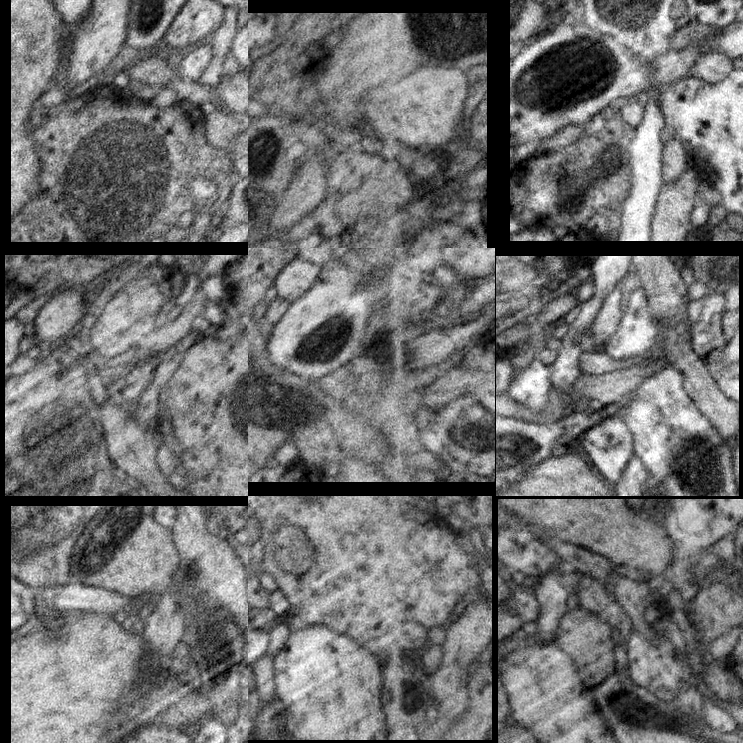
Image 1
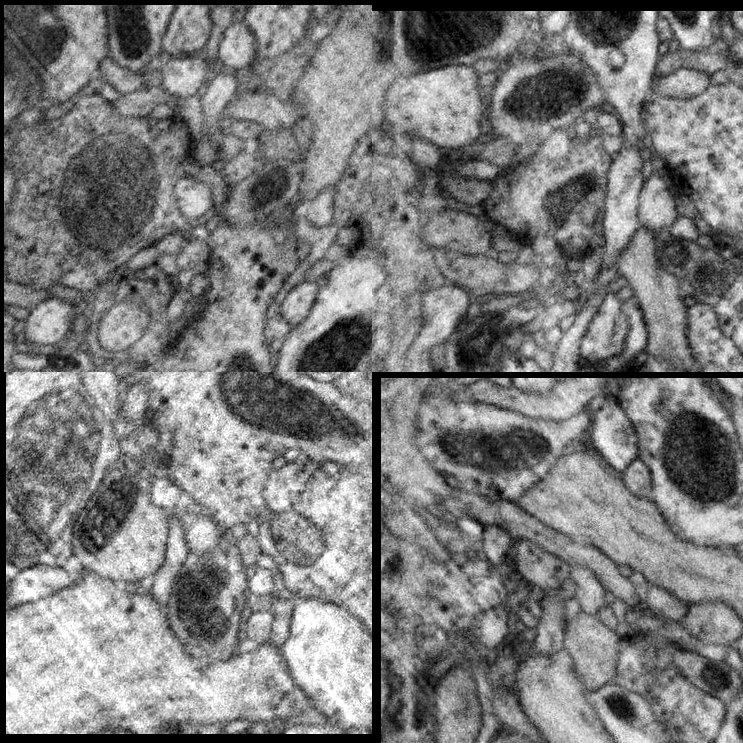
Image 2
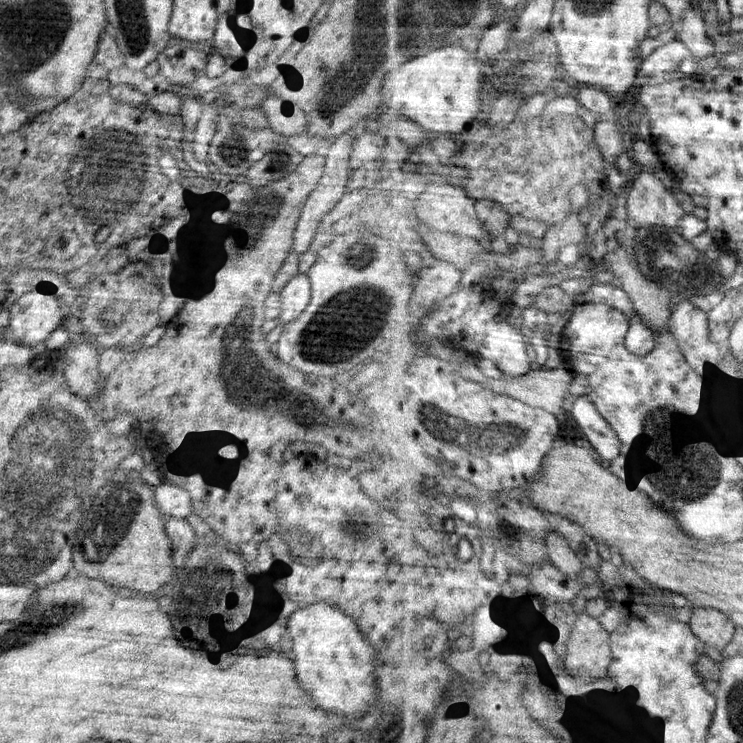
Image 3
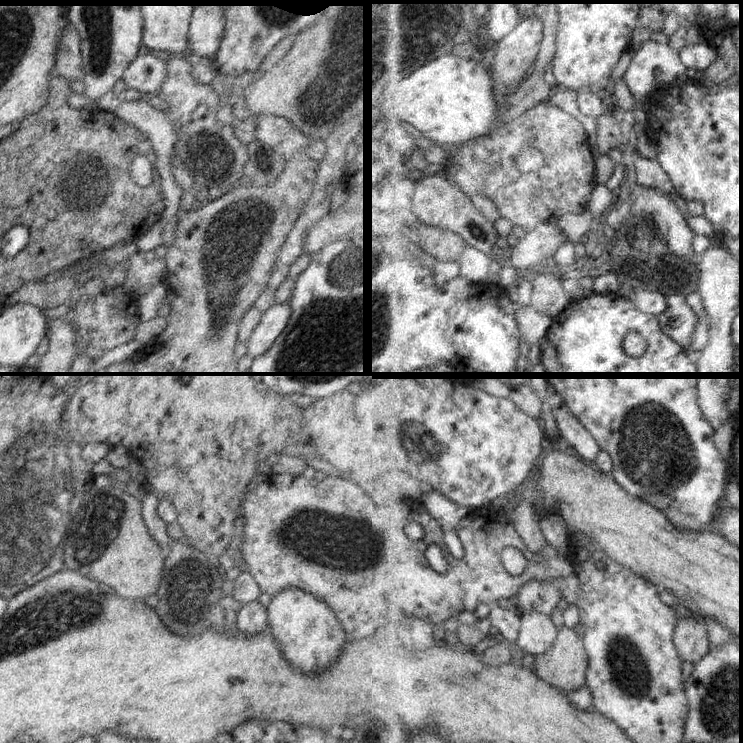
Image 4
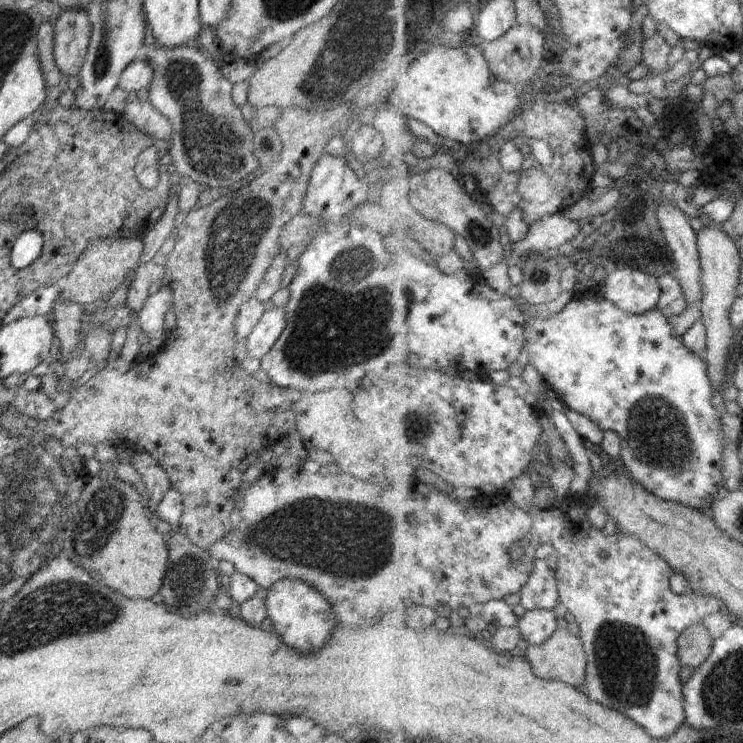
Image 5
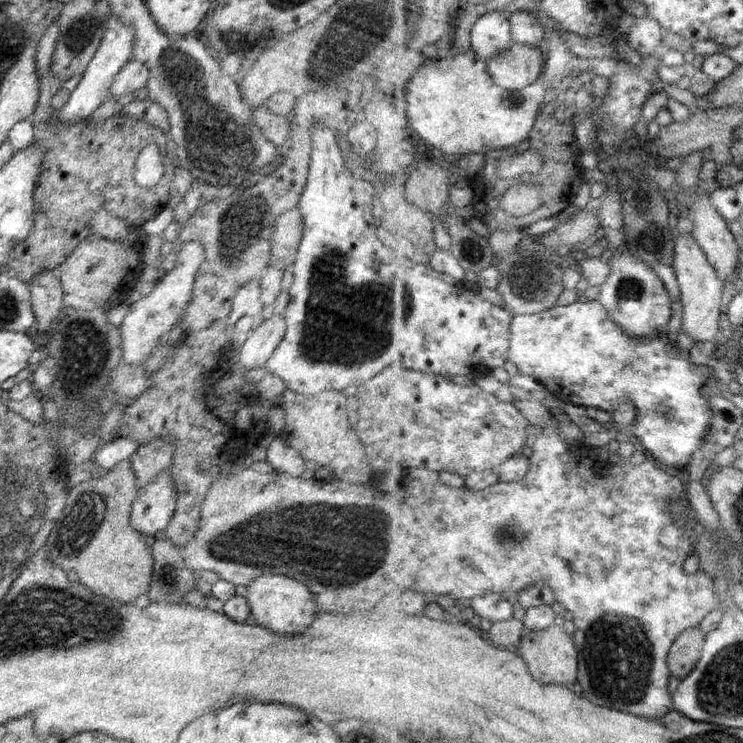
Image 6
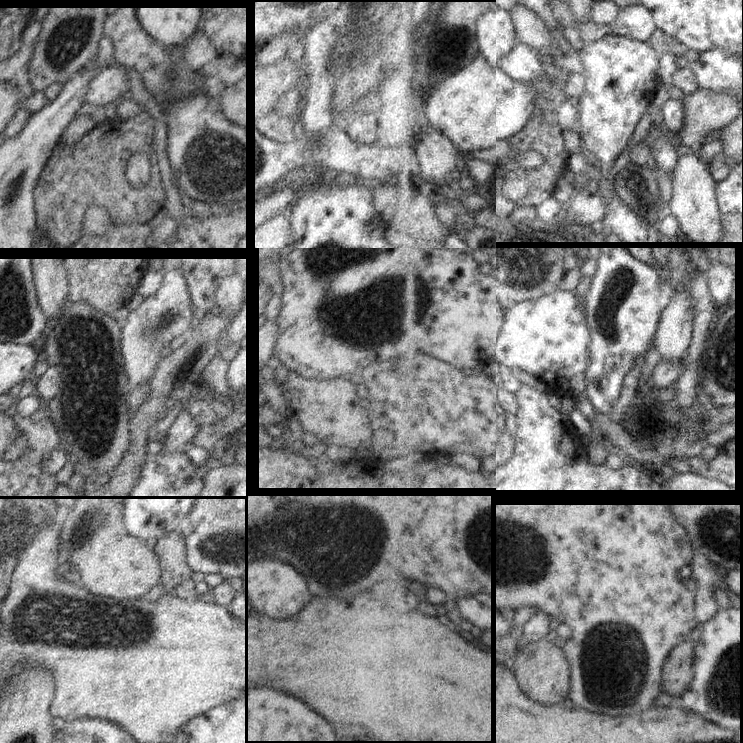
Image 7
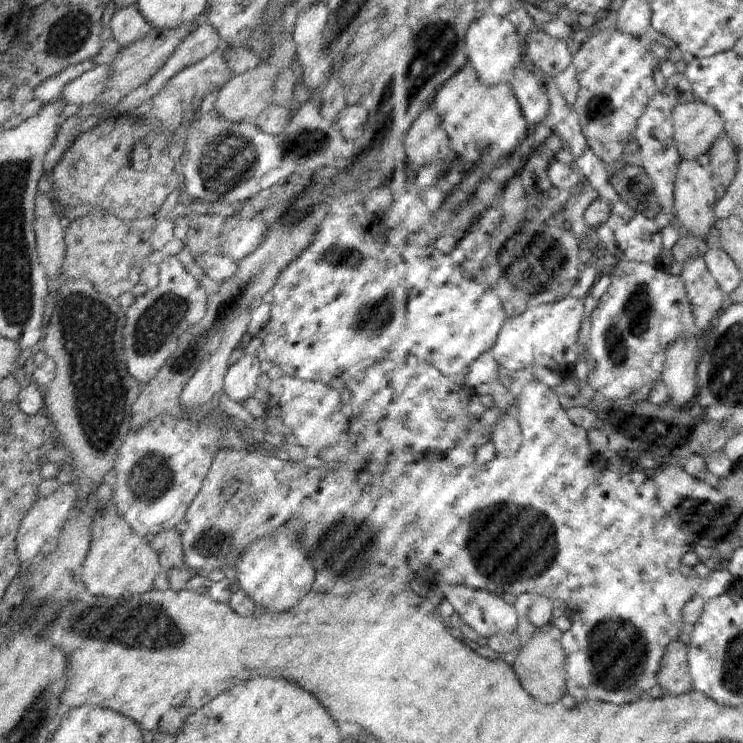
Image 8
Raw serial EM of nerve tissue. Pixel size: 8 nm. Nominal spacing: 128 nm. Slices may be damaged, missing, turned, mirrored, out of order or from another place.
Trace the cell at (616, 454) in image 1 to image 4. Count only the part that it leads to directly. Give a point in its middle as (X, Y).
(574, 431)

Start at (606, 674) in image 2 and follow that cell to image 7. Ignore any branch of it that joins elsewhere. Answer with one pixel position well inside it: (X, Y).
(545, 670)

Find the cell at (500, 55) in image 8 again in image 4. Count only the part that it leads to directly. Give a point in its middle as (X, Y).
(505, 18)

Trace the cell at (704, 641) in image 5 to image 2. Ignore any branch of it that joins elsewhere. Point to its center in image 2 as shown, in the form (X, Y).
(714, 623)

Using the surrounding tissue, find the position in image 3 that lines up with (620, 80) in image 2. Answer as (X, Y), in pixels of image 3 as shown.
(616, 61)

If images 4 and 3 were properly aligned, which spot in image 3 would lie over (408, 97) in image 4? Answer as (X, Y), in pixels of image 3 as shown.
(405, 85)

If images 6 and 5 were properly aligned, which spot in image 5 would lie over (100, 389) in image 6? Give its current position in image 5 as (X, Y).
(111, 387)

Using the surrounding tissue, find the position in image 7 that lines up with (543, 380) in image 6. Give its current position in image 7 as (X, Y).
(534, 376)

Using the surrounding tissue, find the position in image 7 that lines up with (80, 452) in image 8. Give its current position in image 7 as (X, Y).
(78, 463)

